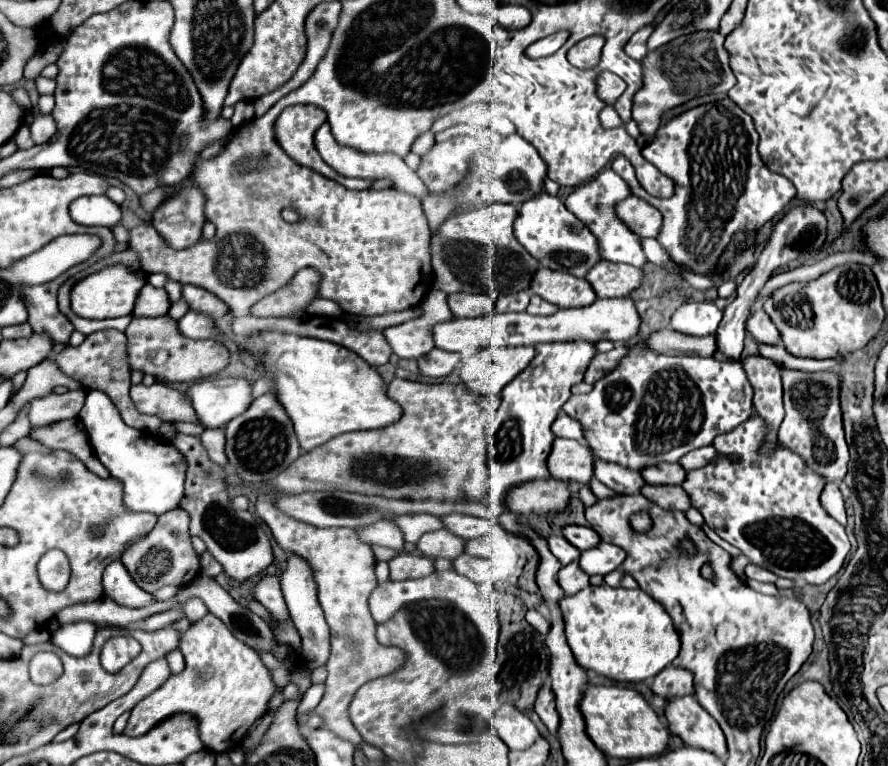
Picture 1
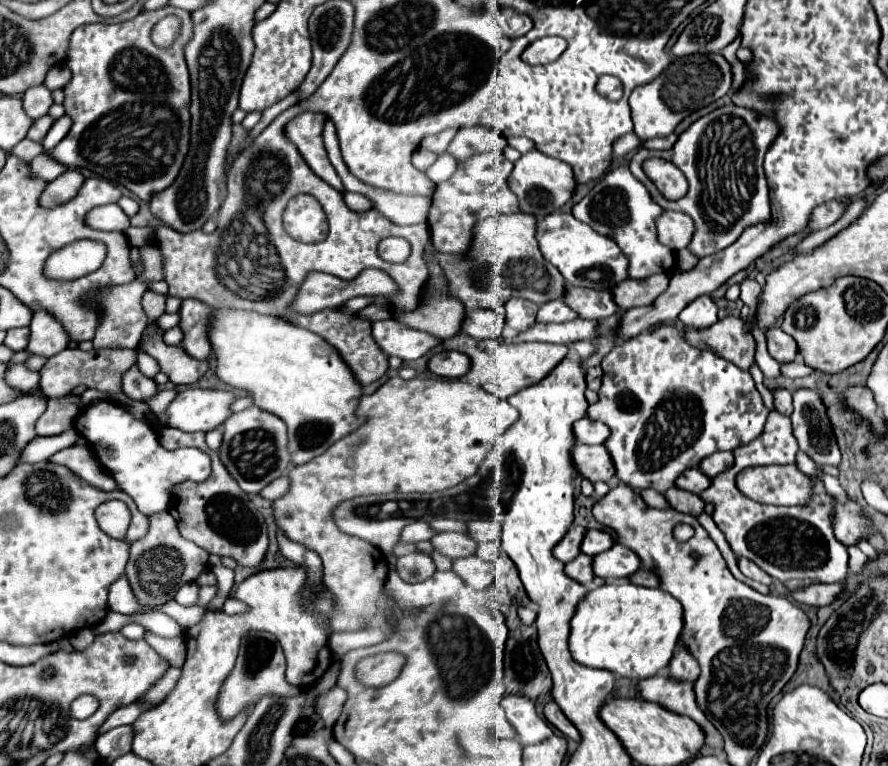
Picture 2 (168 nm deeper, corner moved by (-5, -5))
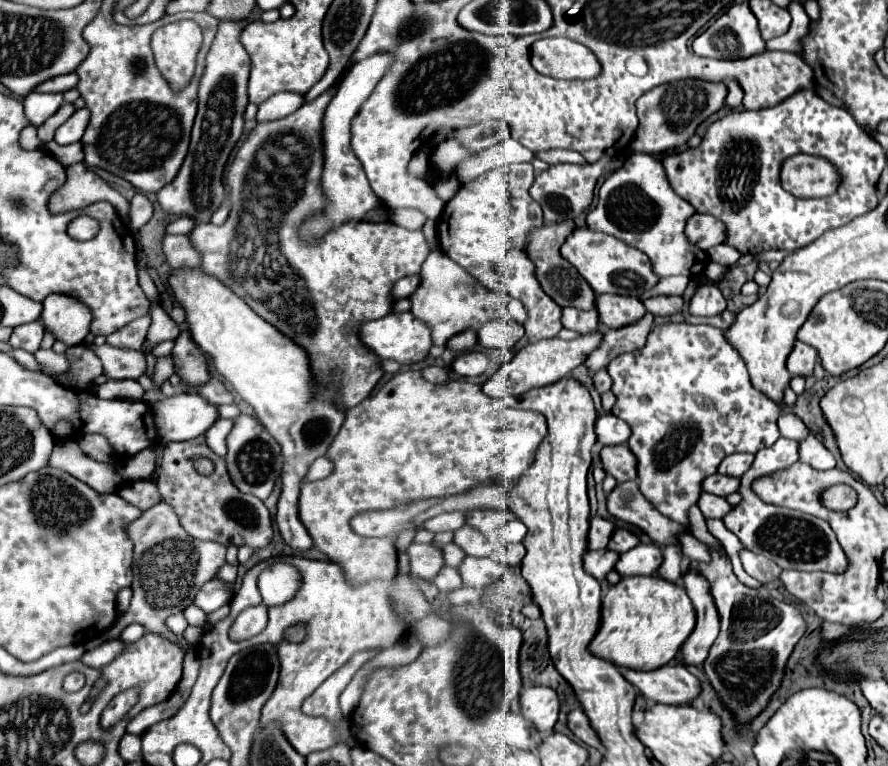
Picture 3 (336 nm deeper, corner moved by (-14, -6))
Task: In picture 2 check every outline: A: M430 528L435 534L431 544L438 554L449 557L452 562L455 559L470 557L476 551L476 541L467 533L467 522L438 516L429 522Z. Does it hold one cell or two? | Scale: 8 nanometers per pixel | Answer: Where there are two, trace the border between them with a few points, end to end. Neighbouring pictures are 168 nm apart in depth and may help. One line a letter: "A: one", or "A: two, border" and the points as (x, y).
A: two, border (465, 533), (443, 531), (435, 534)

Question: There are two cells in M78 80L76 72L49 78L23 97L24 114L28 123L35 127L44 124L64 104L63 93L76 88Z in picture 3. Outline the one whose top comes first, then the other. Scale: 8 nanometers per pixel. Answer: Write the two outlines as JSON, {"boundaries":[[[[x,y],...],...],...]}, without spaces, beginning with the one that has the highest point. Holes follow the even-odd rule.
{"boundaries":[[[[76,72],[63,74],[56,78],[49,78],[46,82],[35,87],[34,91],[39,93],[65,93],[66,90],[76,88],[79,83]]],[[[31,91],[22,98],[28,123],[35,127],[44,124],[64,104],[63,93],[39,93]]]]}

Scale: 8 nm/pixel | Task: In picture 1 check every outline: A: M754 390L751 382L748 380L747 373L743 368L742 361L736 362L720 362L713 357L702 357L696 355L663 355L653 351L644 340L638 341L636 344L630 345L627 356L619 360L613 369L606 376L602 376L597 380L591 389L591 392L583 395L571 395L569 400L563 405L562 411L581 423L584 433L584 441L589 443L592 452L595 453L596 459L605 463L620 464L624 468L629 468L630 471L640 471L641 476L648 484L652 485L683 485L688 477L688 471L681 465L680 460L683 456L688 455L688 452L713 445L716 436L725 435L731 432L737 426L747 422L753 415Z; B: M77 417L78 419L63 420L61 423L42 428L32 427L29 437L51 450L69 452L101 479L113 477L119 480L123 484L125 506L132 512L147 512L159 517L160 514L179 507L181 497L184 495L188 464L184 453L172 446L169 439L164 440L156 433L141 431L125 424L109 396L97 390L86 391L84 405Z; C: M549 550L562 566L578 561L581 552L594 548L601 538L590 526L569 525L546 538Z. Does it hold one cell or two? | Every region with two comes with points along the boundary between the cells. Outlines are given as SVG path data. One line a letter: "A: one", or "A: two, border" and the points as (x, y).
A: two, border (679, 463), (664, 461), (655, 466), (645, 467), (640, 471)
B: two, border (78, 418), (86, 432), (94, 455), (110, 476)
C: two, border (561, 531), (562, 535), (581, 551)

